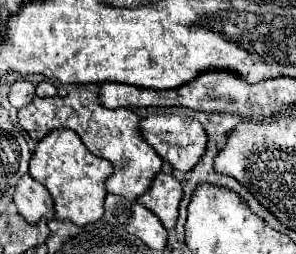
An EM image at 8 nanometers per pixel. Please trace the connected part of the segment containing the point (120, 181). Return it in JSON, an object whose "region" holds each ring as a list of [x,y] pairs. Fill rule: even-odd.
{"region":[[[71,90],[65,98],[39,98],[35,96],[29,106],[19,110],[19,124],[27,130],[33,140],[41,140],[47,130],[71,128],[83,140],[83,144],[97,156],[113,164],[113,174],[107,178],[107,192],[125,196],[127,200],[137,200],[153,184],[155,176],[163,170],[161,156],[143,140],[139,132],[139,116],[129,108],[105,108],[97,92],[91,90]]]}

